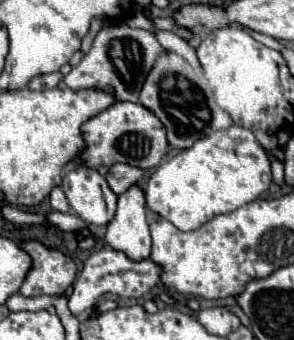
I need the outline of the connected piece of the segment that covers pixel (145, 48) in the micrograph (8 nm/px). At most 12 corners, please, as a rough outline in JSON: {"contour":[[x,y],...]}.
{"contour":[[125,23],[97,33],[63,77],[69,89],[113,85],[137,101],[155,55],[151,31]]}

